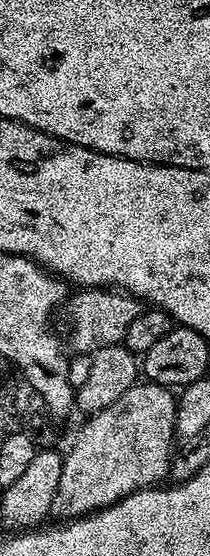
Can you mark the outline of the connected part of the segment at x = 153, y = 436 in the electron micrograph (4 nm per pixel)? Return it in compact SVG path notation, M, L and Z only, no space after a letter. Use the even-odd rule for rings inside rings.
M138 382L122 394L116 402L111 402L107 410L89 416L86 424L77 432L73 445L63 456L63 474L59 474L59 486L55 490L55 502L51 502L51 513L58 521L77 520L80 516L90 516L101 508L118 504L124 496L138 492L140 488L151 488L162 483L169 476L169 466L175 455L175 410L177 396L162 384Z

